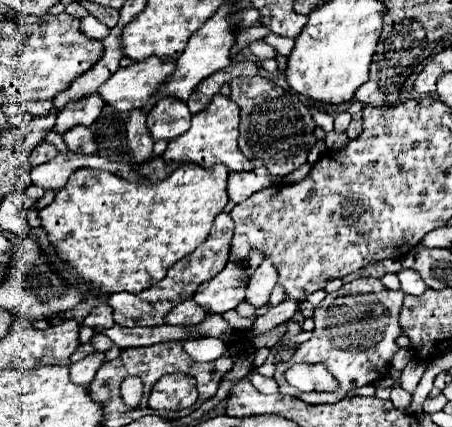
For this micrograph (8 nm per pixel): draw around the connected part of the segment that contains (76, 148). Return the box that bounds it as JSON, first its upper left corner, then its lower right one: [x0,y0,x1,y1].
[64,126,96,154]

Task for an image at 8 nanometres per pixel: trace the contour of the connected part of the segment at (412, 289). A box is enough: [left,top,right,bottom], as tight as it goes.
[398,270,426,296]

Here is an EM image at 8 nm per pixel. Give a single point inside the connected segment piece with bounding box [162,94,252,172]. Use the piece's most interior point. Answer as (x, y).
(213, 137)

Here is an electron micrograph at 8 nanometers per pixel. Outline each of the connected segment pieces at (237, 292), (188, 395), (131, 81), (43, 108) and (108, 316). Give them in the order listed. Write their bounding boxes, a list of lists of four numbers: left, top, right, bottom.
[[192,262,248,314],[148,376,196,410],[98,56,176,116],[22,102,52,116],[84,302,114,328]]

